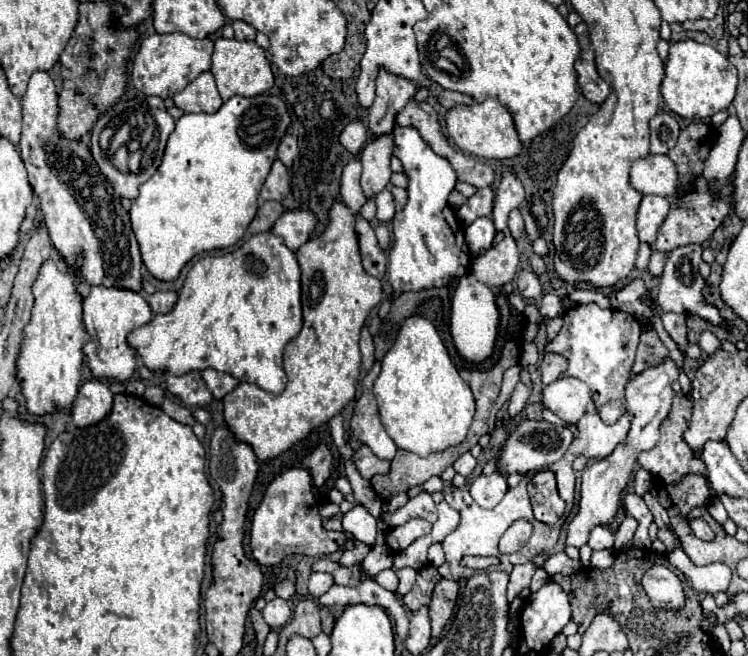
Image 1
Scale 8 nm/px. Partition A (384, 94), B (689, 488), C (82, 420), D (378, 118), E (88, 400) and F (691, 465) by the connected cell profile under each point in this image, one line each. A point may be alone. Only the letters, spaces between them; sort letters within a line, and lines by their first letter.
A D
B
C E
F

